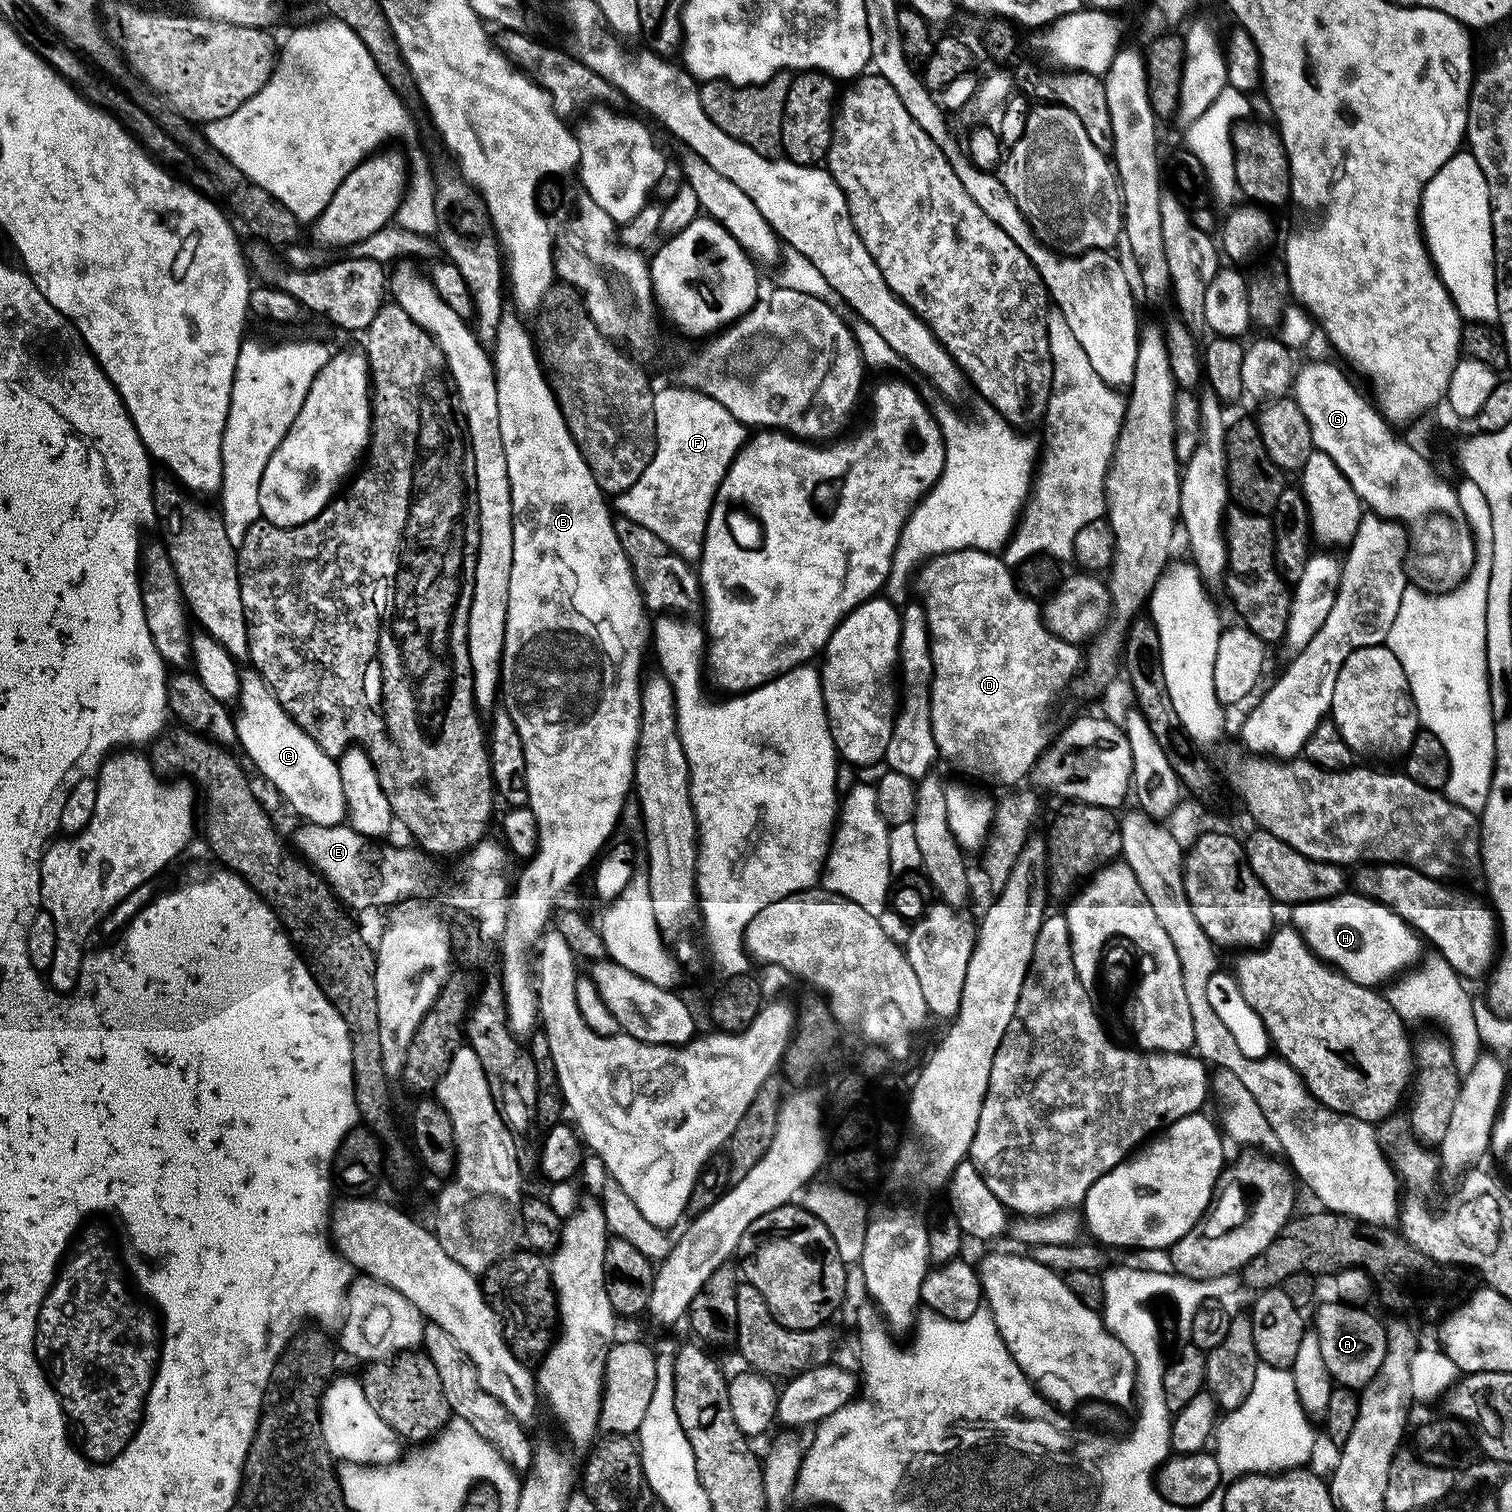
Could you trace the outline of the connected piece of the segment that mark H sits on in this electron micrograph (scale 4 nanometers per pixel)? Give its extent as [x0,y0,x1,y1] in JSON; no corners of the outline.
[1291,894,1412,986]

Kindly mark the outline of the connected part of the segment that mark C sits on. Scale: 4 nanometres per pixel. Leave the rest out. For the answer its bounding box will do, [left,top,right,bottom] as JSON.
[234,671,348,826]

